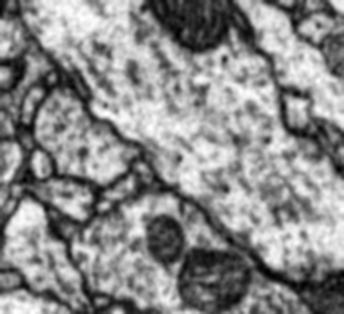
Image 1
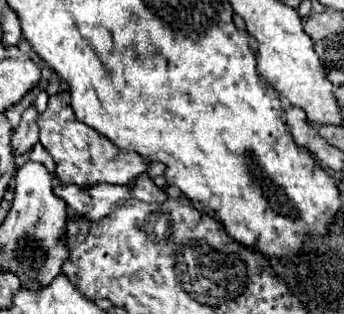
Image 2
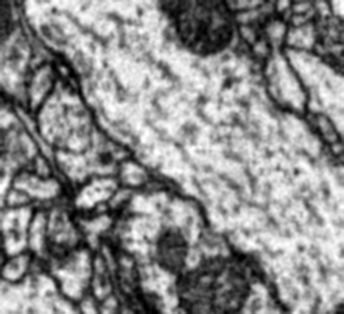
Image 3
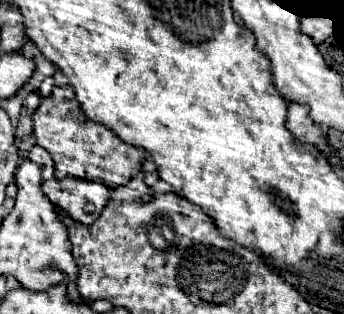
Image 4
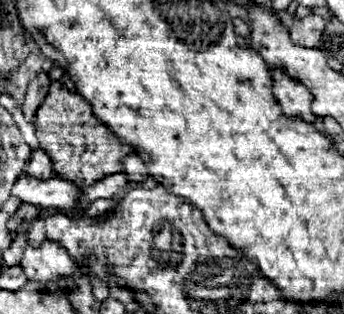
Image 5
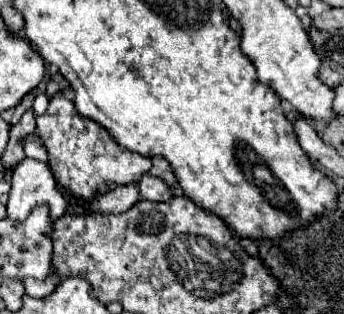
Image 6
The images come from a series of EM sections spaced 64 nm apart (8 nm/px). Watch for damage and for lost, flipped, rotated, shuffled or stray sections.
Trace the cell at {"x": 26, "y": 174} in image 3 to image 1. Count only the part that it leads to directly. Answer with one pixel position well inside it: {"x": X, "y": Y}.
{"x": 76, "y": 200}

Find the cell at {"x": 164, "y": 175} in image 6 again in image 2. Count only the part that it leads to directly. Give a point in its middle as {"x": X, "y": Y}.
{"x": 156, "y": 172}

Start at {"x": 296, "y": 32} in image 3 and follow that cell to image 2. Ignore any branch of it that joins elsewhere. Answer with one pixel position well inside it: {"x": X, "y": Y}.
{"x": 323, "y": 25}

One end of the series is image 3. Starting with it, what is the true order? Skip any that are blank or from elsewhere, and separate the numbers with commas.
3, 5, 1, 4, 2, 6

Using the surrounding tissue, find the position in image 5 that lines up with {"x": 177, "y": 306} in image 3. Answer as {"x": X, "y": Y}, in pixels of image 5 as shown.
{"x": 182, "y": 307}

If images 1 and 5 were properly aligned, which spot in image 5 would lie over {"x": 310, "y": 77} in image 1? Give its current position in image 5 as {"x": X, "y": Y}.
{"x": 310, "y": 76}

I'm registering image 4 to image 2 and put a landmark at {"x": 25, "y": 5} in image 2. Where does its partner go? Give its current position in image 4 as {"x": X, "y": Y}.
{"x": 27, "y": 4}

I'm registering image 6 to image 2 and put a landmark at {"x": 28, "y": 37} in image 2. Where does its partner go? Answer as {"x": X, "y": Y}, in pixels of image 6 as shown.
{"x": 30, "y": 35}

